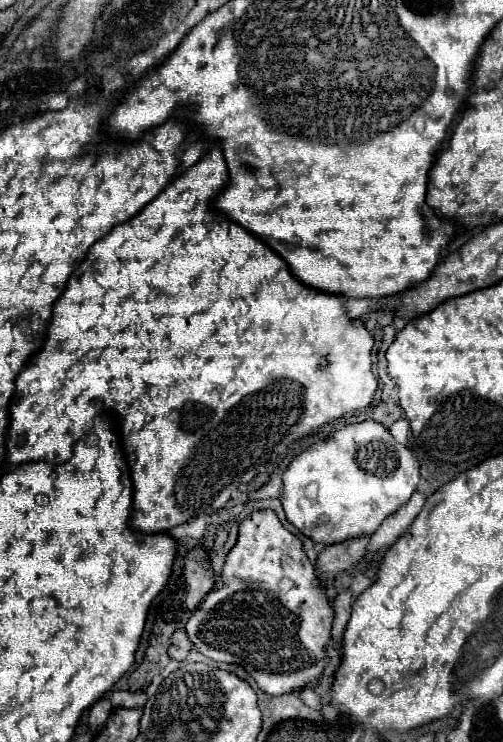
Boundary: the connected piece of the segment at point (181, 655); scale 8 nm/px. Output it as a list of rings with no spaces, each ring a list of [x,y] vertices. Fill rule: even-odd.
[[[178,629],[178,631],[172,635],[172,645],[170,645],[170,649],[168,649],[170,657],[172,657],[172,659],[178,659],[178,661],[184,661],[184,659],[188,657],[190,649],[192,649],[192,641],[188,639],[188,635],[186,635],[184,629]]]

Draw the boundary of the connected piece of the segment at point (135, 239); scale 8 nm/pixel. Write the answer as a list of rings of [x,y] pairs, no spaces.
[[[212,145],[212,149],[206,151],[196,165],[174,177],[156,199],[152,199],[136,217],[132,217],[132,221],[124,221],[112,227],[110,233],[106,233],[96,245],[92,245],[84,259],[84,267],[80,265],[80,269],[72,273],[66,291],[54,303],[46,343],[32,357],[32,363],[28,363],[28,367],[22,369],[16,377],[16,395],[10,401],[10,433],[6,439],[8,465],[20,465],[26,461],[46,461],[62,465],[72,455],[74,443],[94,423],[94,417],[98,417],[102,411],[112,413],[118,419],[122,449],[126,453],[134,483],[134,515],[130,525],[132,529],[144,533],[170,531],[172,527],[188,521],[190,517],[222,509],[232,495],[232,487],[238,487],[240,483],[250,483],[258,473],[260,465],[268,463],[272,457],[280,455],[290,443],[312,433],[324,423],[340,419],[344,413],[366,411],[378,389],[370,359],[374,347],[374,331],[368,331],[362,321],[348,317],[348,297],[316,291],[304,285],[292,275],[284,259],[276,255],[276,251],[272,251],[264,241],[212,209],[214,197],[222,193],[228,183],[230,173],[224,163],[222,147]]]

